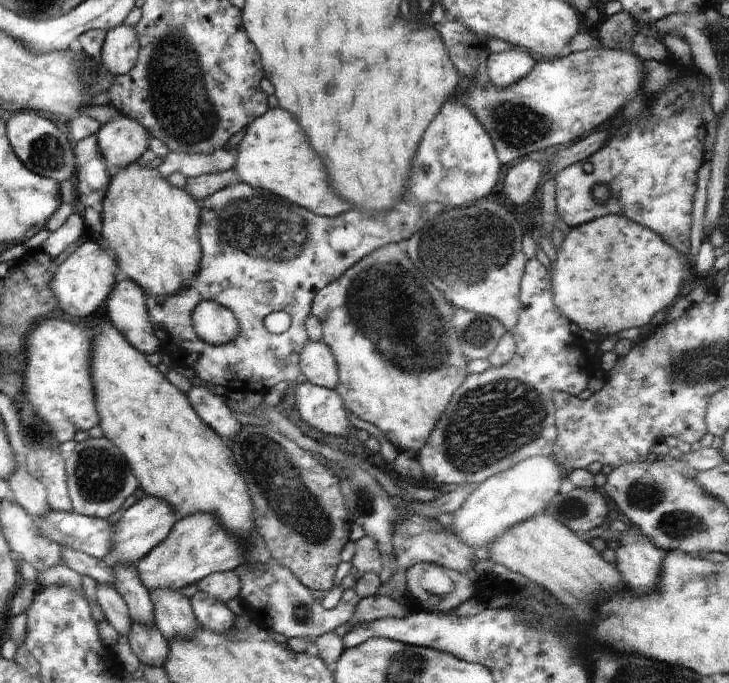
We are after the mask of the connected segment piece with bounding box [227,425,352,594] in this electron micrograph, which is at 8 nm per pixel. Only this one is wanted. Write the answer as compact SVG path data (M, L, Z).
M242 425L240 432L227 443L248 487L254 506L255 528L260 532L272 558L289 568L303 586L316 594L330 590L337 567L342 562L342 548L350 541L352 521L338 487L339 479L327 468L327 461L318 462L310 452L300 449L294 441L268 426Z

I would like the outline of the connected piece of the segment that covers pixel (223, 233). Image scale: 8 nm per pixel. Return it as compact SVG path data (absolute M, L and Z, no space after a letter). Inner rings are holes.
M240 182L238 185L218 190L204 200L201 209L199 242L202 250L201 272L188 289L165 300L146 295L147 312L153 334L160 342L160 352L165 352L173 368L190 369L201 381L226 388L230 395L249 393L264 394L279 382L296 380L301 374L299 357L310 342L306 332L306 317L311 313L313 296L329 282L342 276L359 259L382 248L390 242L408 240L418 229L423 206L400 201L386 212L358 212L349 210L335 217L320 216L297 205L280 200L275 195L251 188ZM211 301L229 309L237 319L240 333L232 342L224 345L206 343L193 331L191 320L194 308L200 302ZM280 310L290 316L291 326L281 334L267 333L264 320L270 312Z

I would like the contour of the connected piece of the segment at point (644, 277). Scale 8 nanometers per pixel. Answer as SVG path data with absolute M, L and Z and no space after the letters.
M609 214L570 228L556 254L554 266L549 271L552 271L549 279L554 304L566 320L578 324L582 331L593 333L598 340L648 324L650 316L658 314L666 306L669 310L696 281L689 257L666 244L650 228L625 216Z

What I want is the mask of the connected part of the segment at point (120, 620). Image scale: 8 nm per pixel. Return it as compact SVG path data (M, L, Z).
M96 582L96 598L105 619L119 636L127 636L133 620L130 618L126 602L113 584Z

